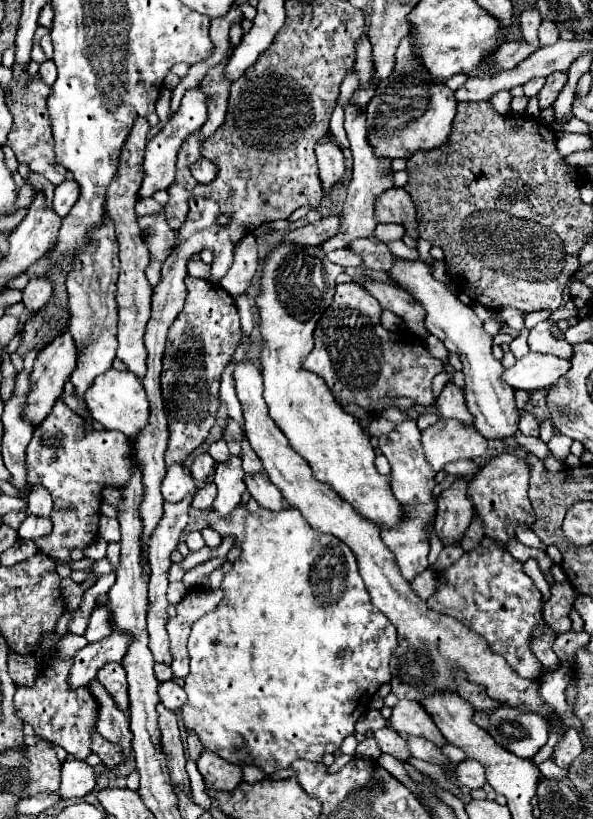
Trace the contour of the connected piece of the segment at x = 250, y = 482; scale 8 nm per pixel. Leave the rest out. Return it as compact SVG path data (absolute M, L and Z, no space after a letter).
M247 473L245 475L245 483L247 483L247 491L249 495L263 507L269 511L281 511L283 505L283 495L281 491L269 481L267 473Z

